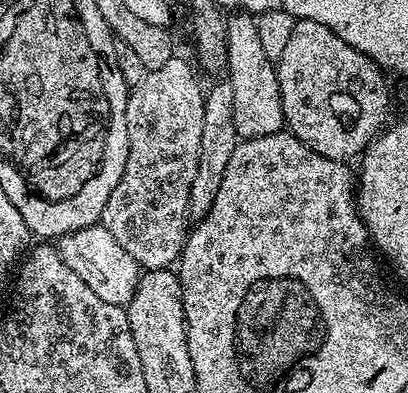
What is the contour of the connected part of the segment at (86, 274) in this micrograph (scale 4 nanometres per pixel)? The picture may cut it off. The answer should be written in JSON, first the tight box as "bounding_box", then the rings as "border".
{"bounding_box":[55,223,143,307],"border":[[[98,223],[71,231],[56,242],[55,248],[61,253],[63,263],[67,263],[67,267],[71,267],[71,271],[75,271],[75,275],[79,275],[79,279],[83,279],[83,283],[87,283],[87,287],[99,295],[99,299],[122,307],[128,306],[143,270],[135,259],[131,259],[131,255],[127,255],[127,251],[123,251],[123,247],[119,247],[119,243],[115,243],[107,227]]]}

